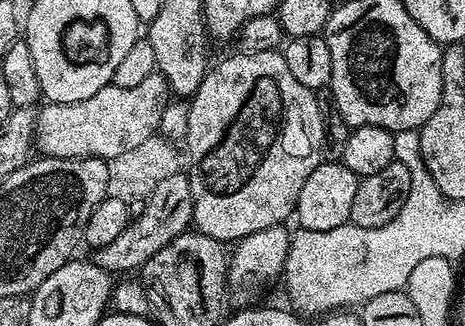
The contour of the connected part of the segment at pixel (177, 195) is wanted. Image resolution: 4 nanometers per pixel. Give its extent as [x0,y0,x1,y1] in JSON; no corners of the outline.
[94,173,194,275]

